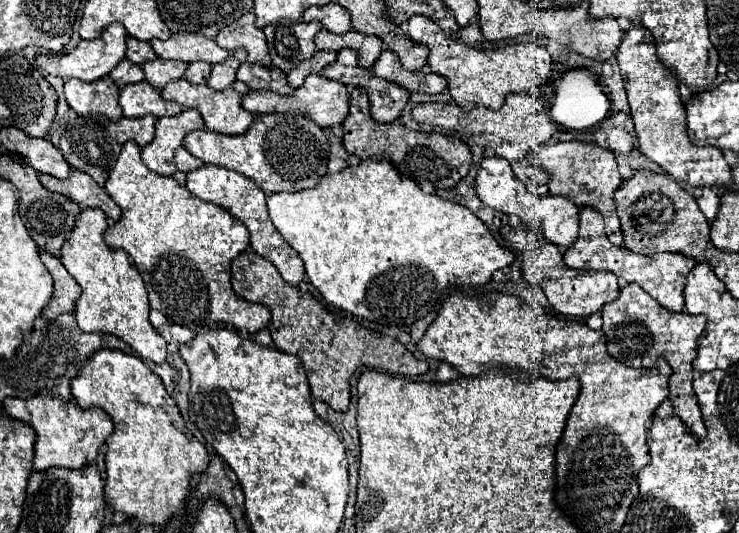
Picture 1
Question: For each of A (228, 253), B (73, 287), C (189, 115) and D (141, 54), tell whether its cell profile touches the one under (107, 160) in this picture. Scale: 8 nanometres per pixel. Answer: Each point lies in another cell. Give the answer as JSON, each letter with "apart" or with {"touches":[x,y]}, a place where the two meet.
{"A":{"touches":[118,156]},"B":"apart","C":{"touches":[153,134]},"D":"apart"}

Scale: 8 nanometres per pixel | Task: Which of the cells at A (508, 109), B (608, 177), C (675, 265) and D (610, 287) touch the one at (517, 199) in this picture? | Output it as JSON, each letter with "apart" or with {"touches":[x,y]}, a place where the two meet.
{"A":{"touches":[513,171]},"B":{"touches":[565,197]},"C":{"touches":[578,230]},"D":{"touches":[543,235]}}

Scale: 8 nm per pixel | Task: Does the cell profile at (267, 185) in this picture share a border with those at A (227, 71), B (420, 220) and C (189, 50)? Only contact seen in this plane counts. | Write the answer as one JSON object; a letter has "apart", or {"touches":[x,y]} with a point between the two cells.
{"A":"apart","B":{"touches":[300,189]},"C":"apart"}

